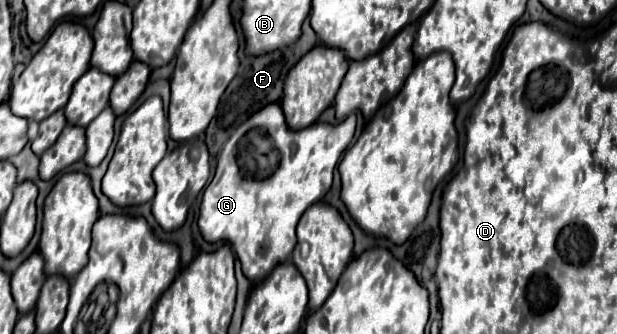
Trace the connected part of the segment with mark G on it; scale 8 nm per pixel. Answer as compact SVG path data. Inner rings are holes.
M269 104L267 108L259 110L231 134L219 154L215 176L203 192L199 214L201 236L207 242L229 242L241 262L245 278L253 284L265 280L277 264L291 258L291 252L297 244L295 228L299 218L311 204L319 202L329 192L339 156L343 156L343 152L349 148L353 136L355 114L347 116L335 126L315 122L309 128L293 132L287 128L279 104ZM251 128L265 128L273 138L273 144L277 144L277 150L281 152L279 168L267 180L243 178L237 168L235 146Z

